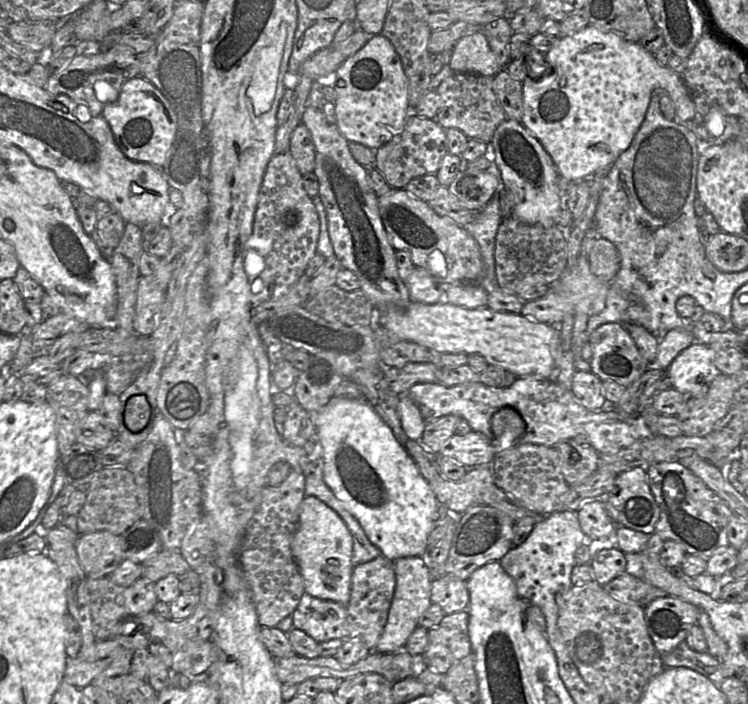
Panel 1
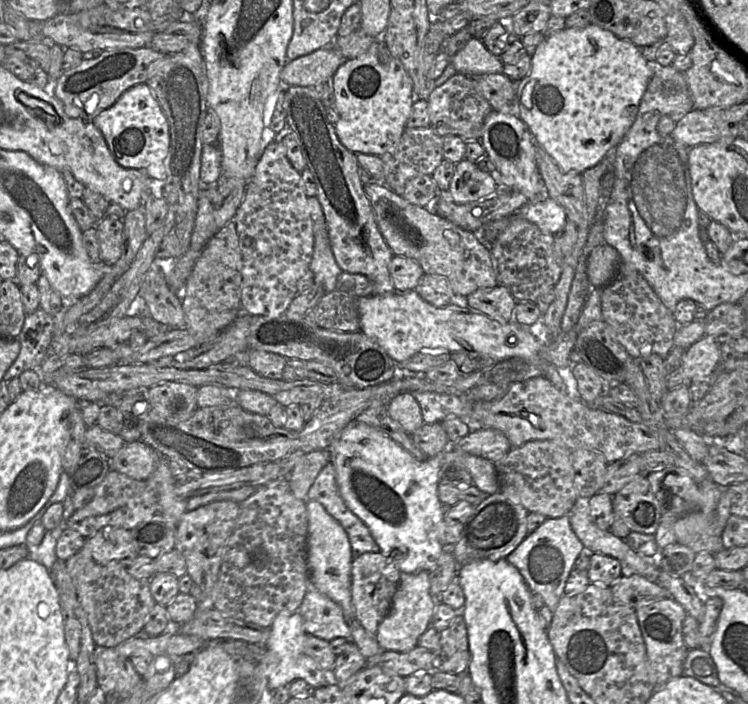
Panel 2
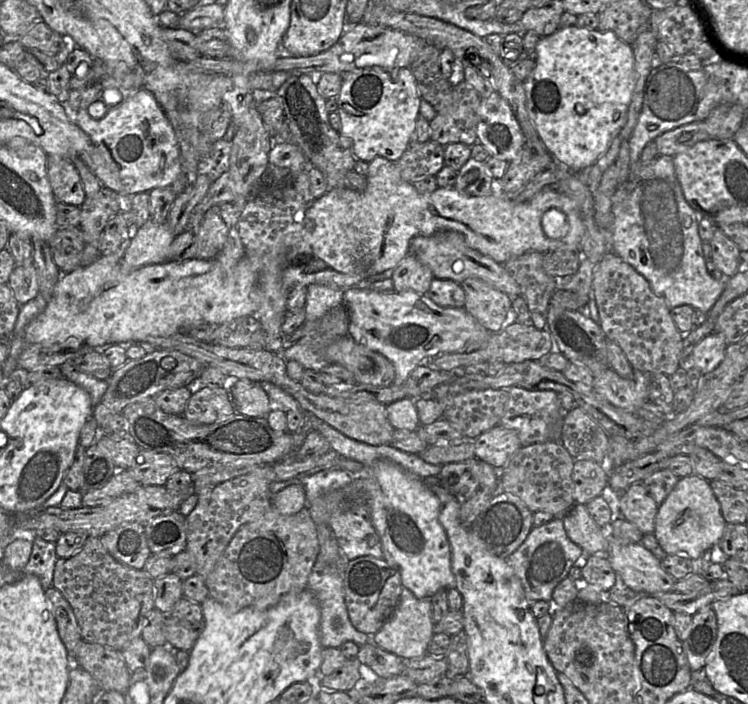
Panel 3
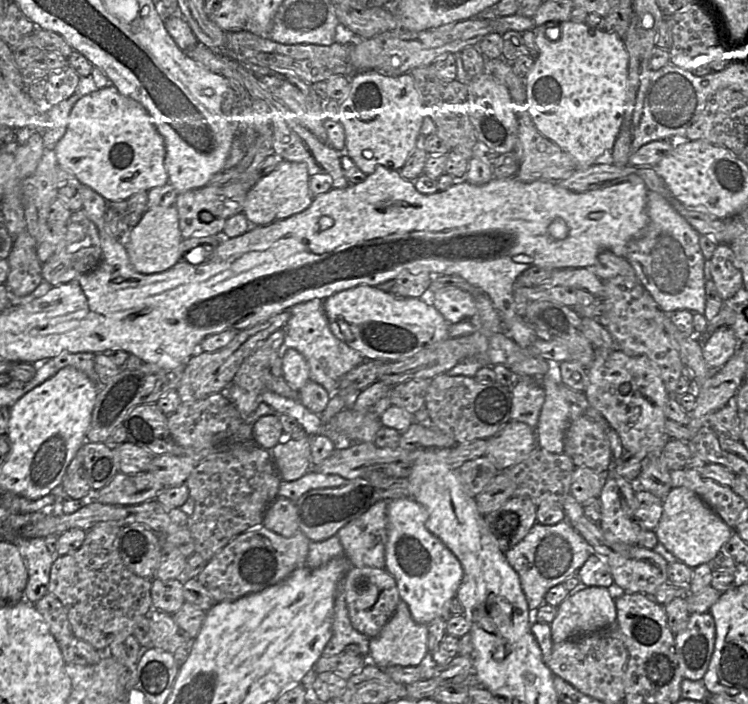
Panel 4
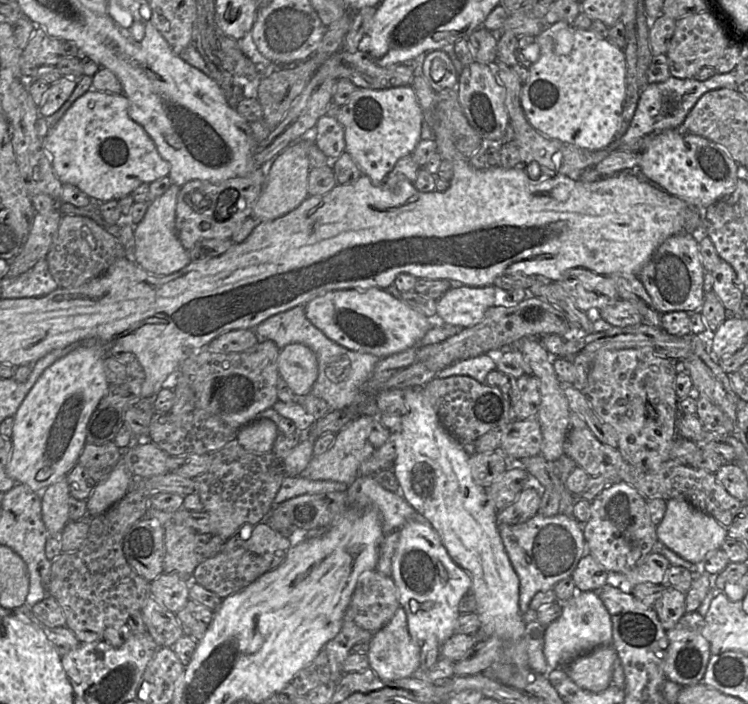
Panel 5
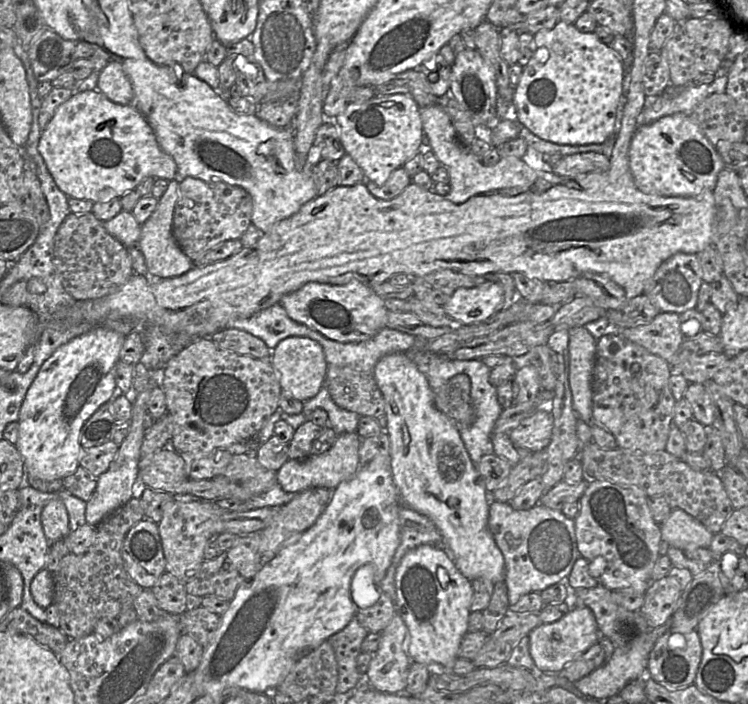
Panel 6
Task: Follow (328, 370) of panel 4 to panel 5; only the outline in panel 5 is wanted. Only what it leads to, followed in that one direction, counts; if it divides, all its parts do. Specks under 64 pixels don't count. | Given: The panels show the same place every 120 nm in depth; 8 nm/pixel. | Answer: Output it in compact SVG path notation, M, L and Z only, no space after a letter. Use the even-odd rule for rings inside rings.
M299 305L275 314L258 324L253 331L259 341L271 340L280 350L288 344L300 343L315 353L318 361L318 377L310 392L323 399L329 406L329 410L357 406L358 417L380 415L376 395L365 392L365 384L373 377L374 367L381 358L373 354L347 349L330 340L308 320L305 306Z

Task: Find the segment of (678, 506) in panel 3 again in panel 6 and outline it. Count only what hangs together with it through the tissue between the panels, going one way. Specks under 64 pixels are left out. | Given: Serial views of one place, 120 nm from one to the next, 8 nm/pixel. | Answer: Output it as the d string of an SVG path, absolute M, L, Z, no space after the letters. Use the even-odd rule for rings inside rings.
M672 509L668 518L660 524L662 540L665 540L671 547L682 551L698 547L709 548L714 534L710 532L701 522L689 515L682 509Z

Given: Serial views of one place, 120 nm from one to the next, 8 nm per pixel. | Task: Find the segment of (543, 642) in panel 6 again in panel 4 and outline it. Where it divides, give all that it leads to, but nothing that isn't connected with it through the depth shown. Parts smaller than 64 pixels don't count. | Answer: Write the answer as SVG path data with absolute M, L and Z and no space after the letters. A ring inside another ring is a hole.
M580 582L570 595L558 606L558 613L551 625L553 643L590 634L609 626L616 625L616 606L606 587L585 586Z

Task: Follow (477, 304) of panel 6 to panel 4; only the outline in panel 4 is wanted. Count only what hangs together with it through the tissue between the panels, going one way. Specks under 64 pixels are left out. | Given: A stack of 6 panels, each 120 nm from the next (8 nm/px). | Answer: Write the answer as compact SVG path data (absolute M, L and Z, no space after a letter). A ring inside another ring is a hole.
M445 287L434 292L432 305L450 324L469 319L476 314L474 297L457 287Z

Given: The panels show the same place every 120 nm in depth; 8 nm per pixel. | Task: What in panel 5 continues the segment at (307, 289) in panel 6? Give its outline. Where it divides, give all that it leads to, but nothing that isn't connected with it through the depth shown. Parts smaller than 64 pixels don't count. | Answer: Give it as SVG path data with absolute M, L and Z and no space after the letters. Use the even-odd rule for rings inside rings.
M379 287L327 292L309 301L305 305L305 314L308 320L330 340L347 349L373 354L381 359L419 345L419 341L434 325L434 318L426 317Z

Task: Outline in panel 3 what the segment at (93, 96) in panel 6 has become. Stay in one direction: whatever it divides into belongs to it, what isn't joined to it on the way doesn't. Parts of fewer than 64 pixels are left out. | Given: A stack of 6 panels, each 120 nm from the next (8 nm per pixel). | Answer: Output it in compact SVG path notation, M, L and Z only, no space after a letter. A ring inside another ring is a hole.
M103 87L103 98L110 103L103 117L94 119L85 109L77 111L76 124L94 145L92 150L82 152L80 159L100 180L101 186L118 194L135 195L170 186L183 169L174 129L155 96L141 88L123 98L117 89Z

